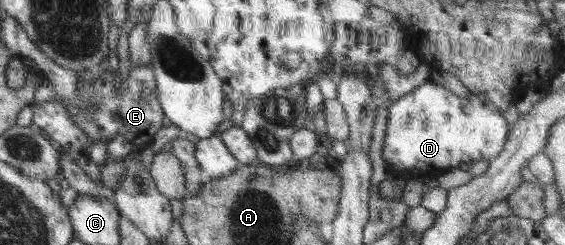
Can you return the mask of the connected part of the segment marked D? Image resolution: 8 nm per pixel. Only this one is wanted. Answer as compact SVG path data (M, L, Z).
M429 80L389 105L382 157L393 168L410 172L423 171L427 175L435 175L436 178L450 168L459 167L461 162L471 165L475 160L483 158L491 161L502 152L508 139L507 121L503 113L492 102L483 100L481 95L470 92L466 97L459 97L451 90Z

